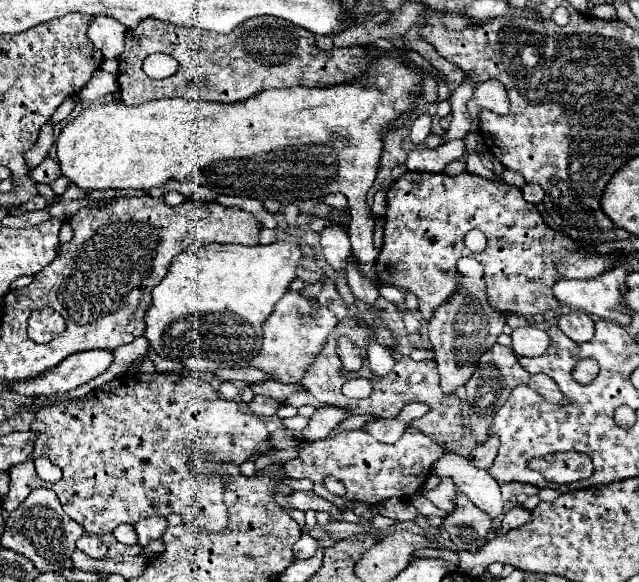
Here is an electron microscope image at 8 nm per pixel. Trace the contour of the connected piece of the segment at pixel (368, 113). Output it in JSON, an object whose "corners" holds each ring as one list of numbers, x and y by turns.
{"corners":[[374,56,372,64,368,64,368,68,362,72,360,78,352,80,352,82,344,82,344,84,334,84,328,88,268,88,264,92,258,92,256,96,250,96,248,100,242,102,230,102,230,104,222,104,222,102,202,102,202,100,186,100,186,98,168,98,168,100,152,100,148,104,140,104,140,106,124,106,124,102,106,102,106,104,96,104,86,108,74,122,66,124,62,128,62,132,56,138,56,154,58,154,58,164,62,174,74,182,78,188,82,190,108,190,108,188,134,188,134,190,148,190,148,188,156,188,156,186,164,186,170,178,178,180,178,182,188,182,192,180,192,184,198,186,208,186,210,190,218,192,218,194,226,194,226,196,248,196,248,198,256,198,256,200,278,200,282,204,290,204,296,200,308,200,308,198,324,198,328,194,334,192,342,192,348,202,350,202,350,224,348,224,348,234,350,234,350,242,352,242,352,256,356,258,356,264,362,266,364,276,370,280,372,286,380,286,380,278,374,274,374,264,378,258,378,250,374,248,372,242,372,234,374,234,374,218,370,216,370,208,366,204,366,194,370,190,370,186,376,180,376,172,378,172,378,162,380,162,380,154,382,154,382,146,384,146,384,134,388,130,388,126,398,120,400,116,412,112,416,108,416,100,424,90,424,76,432,76,436,82,442,80,444,76,440,72,432,72,432,70,424,70,424,68,414,68,408,62,394,58,394,56]]}

